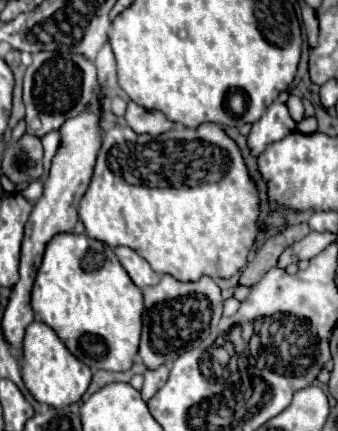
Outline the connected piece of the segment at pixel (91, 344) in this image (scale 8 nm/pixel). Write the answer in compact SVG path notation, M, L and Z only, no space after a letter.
M57 234L45 250L43 264L37 272L35 286L31 292L31 306L37 320L51 326L61 342L77 356L83 364L95 370L113 370L123 372L129 370L133 358L137 354L139 336L141 336L141 312L143 312L143 296L141 290L129 280L129 274L119 264L115 252L105 242L87 238L85 234Z

